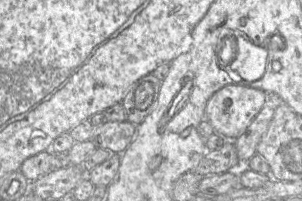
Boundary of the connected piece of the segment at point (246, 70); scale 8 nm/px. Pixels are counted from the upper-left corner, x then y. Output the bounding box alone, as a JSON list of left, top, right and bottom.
[229,36,268,82]

